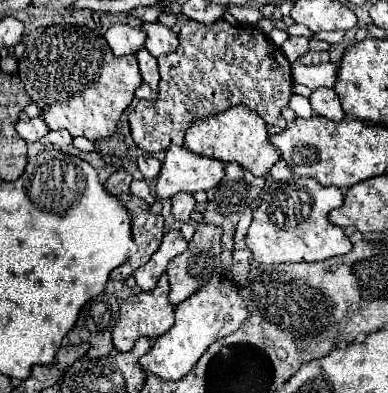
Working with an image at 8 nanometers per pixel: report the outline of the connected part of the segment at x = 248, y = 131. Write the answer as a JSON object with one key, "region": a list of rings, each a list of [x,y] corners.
{"region":[[[243,105],[229,107],[227,111],[209,115],[207,119],[193,123],[193,127],[185,133],[185,147],[197,155],[217,159],[223,163],[235,161],[255,177],[265,177],[281,157],[281,153],[269,143],[267,125],[261,119],[261,115]]]}

